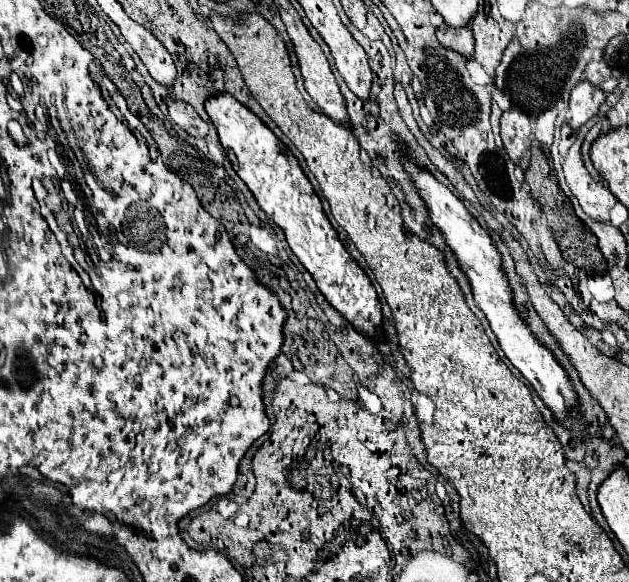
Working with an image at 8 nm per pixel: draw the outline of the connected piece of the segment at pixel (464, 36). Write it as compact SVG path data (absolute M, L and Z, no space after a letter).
M442 23L436 31L436 37L446 49L454 49L456 53L464 55L466 59L470 59L474 55L474 37L468 27L466 29L450 29L446 23Z

